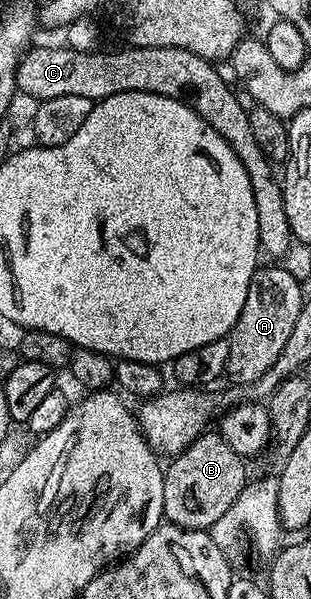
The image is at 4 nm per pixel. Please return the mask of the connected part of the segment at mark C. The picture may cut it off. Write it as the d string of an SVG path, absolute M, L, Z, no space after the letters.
M31 46L20 61L16 73L16 87L33 101L52 97L88 97L95 101L107 99L116 93L156 93L164 97L181 99L193 107L240 157L248 177L252 181L252 195L256 197L256 223L258 246L263 252L282 257L295 242L288 225L288 213L284 213L282 184L275 178L271 160L260 149L252 133L250 112L247 104L238 100L238 95L222 80L215 64L201 59L196 53L179 47L131 47L126 51L74 51L71 47Z

